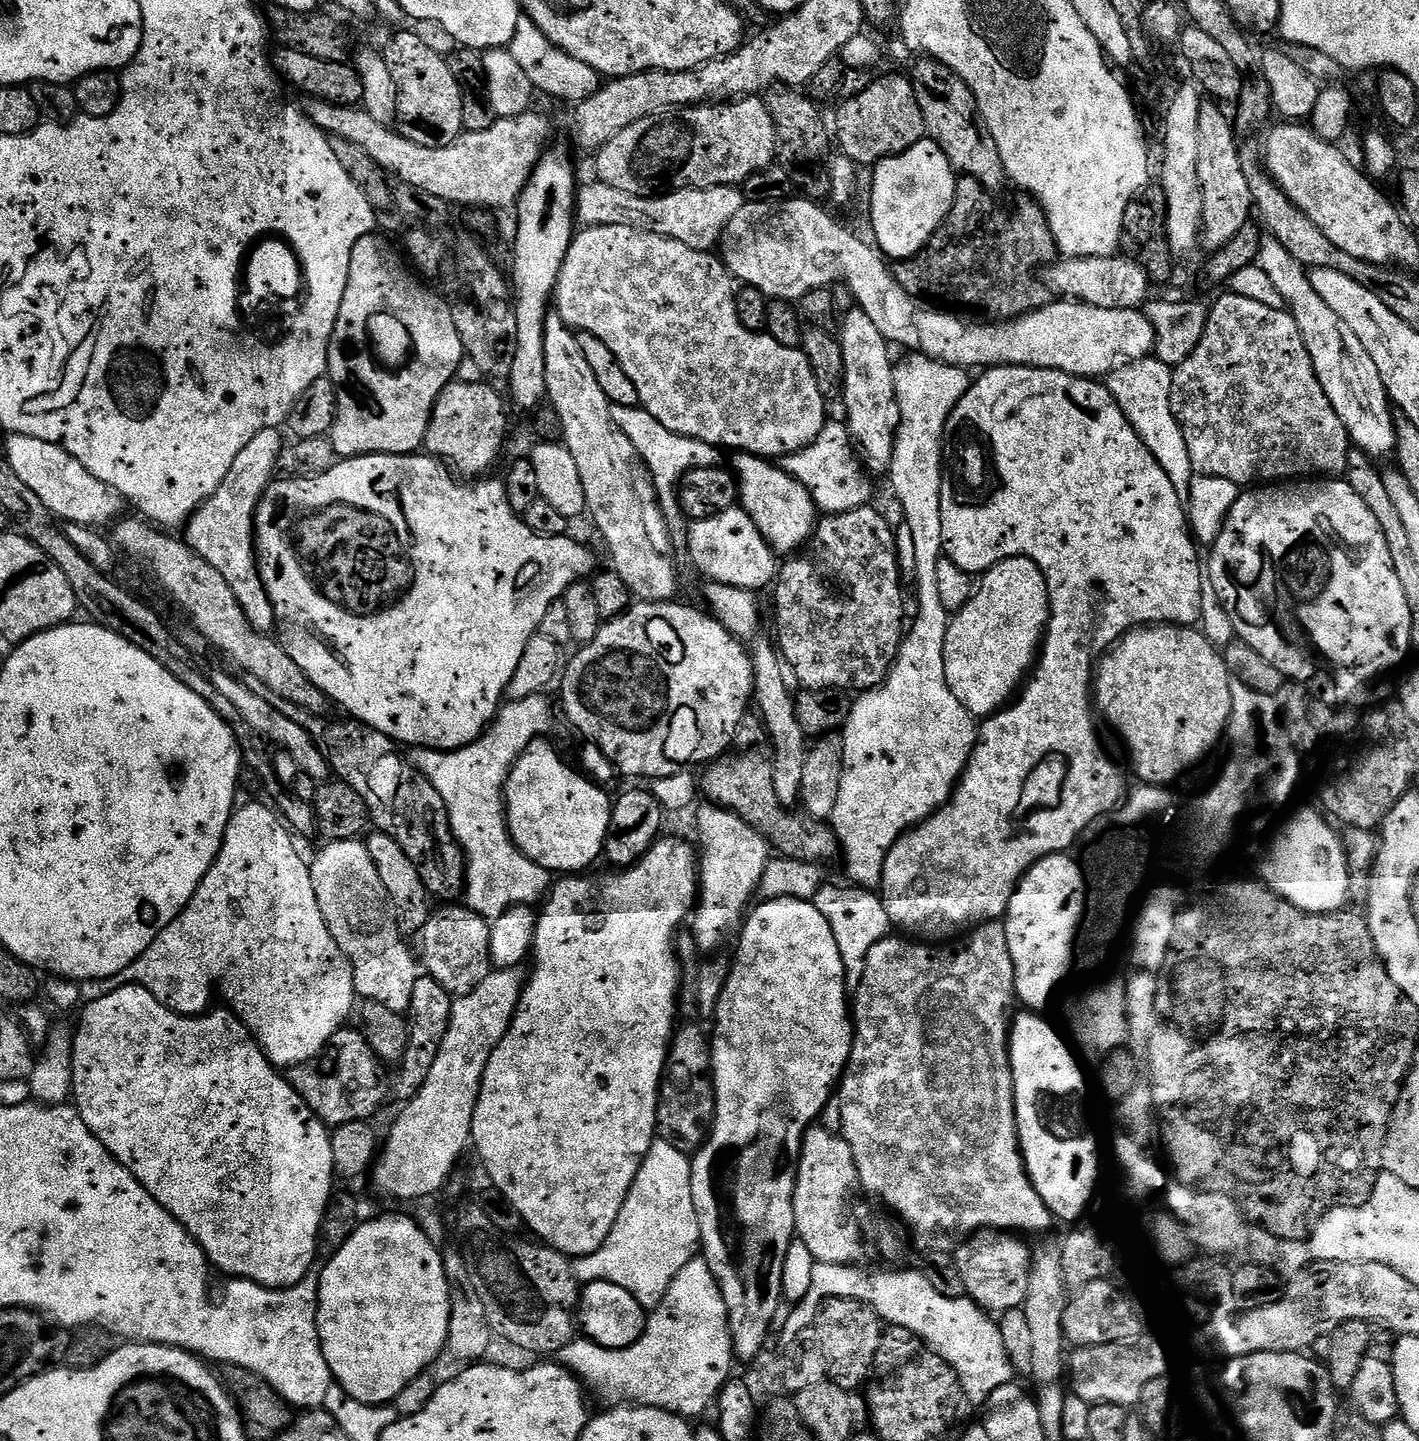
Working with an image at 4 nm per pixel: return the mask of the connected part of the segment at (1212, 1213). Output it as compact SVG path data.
M1172 1182L1167 1185L1162 1199L1168 1203L1167 1211L1188 1229L1195 1243L1199 1247L1201 1244L1208 1251L1205 1253L1215 1254L1220 1258L1229 1258L1228 1256L1242 1251L1244 1247L1246 1249L1249 1247L1249 1221L1241 1212L1240 1207L1230 1198L1226 1198L1226 1194L1200 1192L1197 1188Z

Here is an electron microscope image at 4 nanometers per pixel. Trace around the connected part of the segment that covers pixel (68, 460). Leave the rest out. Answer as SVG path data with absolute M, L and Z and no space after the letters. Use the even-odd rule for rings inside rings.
M12 434L7 439L8 445L2 448L2 452L8 457L10 466L14 466L14 474L18 474L18 478L22 478L38 498L42 498L57 521L104 526L100 524L111 525L123 513L120 511L126 508L126 504L122 497L106 486L106 482L94 478L94 474L90 474L86 466L82 466L82 462L65 448L29 436Z

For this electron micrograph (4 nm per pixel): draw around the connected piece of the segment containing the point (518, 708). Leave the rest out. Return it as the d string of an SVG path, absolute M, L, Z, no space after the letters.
M537 694L525 700L508 700L497 711L496 719L485 728L480 737L464 748L455 748L452 752L436 752L433 748L416 748L411 763L434 786L444 803L448 814L448 822L452 827L452 837L460 846L466 857L466 871L462 885L462 896L467 907L477 912L485 920L497 920L507 908L532 906L545 895L550 886L550 874L542 866L538 866L526 854L522 854L514 846L512 836L508 832L508 821L504 815L504 781L512 763L524 752L532 740L547 737L552 728L552 708L548 705L547 695Z

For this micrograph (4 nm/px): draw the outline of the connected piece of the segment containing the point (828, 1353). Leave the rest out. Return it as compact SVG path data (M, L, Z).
M830 1298L818 1305L814 1323L816 1341L824 1355L826 1376L839 1388L852 1390L876 1362L876 1351L880 1345L882 1321L873 1308L857 1300Z

